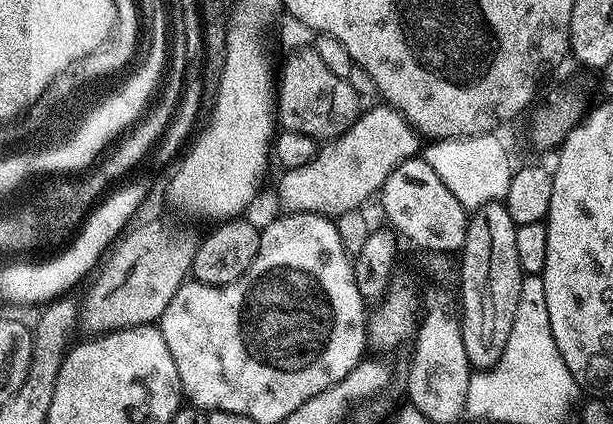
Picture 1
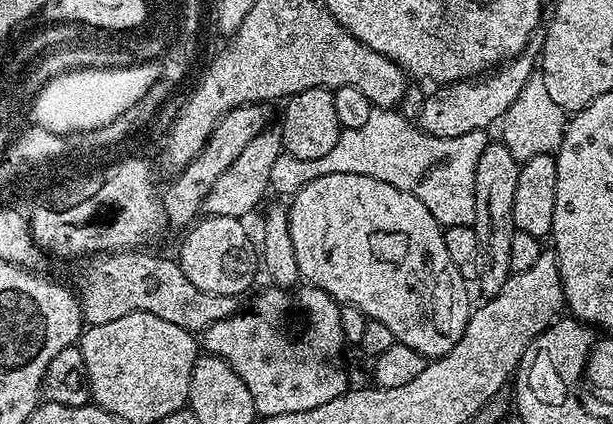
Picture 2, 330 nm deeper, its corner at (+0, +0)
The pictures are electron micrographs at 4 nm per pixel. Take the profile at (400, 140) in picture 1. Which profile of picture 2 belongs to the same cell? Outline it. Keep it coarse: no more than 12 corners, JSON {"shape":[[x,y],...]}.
{"shape":[[518,55],[479,78],[429,91],[420,131],[491,129],[533,76]]}

